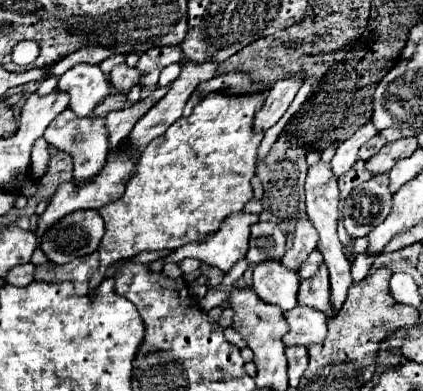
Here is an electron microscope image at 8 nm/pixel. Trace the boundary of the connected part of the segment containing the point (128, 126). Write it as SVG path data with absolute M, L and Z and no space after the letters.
M157 88L153 90L151 96L147 96L145 100L133 104L131 108L125 110L113 110L105 116L105 126L107 126L107 134L109 134L109 146L115 148L119 146L119 142L123 138L127 138L127 134L133 130L133 126L137 124L137 120L153 106L157 104L163 96L167 94L167 88Z

